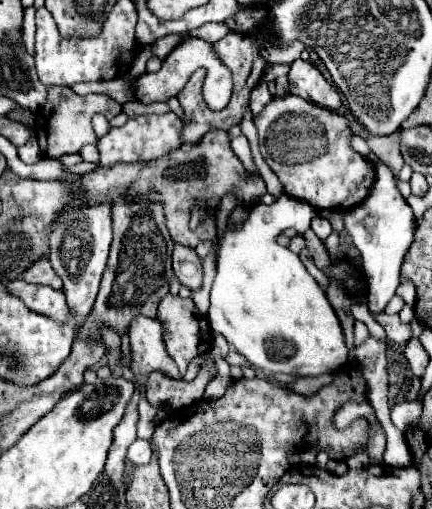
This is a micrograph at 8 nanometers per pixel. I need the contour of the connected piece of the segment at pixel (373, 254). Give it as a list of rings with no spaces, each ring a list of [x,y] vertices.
[[[379,160],[375,164],[375,184],[369,192],[369,198],[361,202],[361,206],[353,206],[349,210],[343,210],[343,224],[345,230],[351,234],[355,248],[361,254],[361,266],[367,278],[367,304],[371,314],[381,312],[387,302],[393,298],[397,286],[399,286],[399,272],[403,258],[413,242],[415,234],[415,214],[407,200],[401,196],[397,188],[397,176],[393,170]]]

